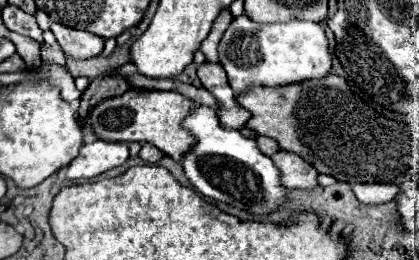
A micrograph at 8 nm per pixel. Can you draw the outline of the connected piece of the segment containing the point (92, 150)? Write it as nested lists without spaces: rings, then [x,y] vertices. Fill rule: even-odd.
[[[96,140],[92,144],[84,144],[80,154],[66,170],[68,180],[88,180],[104,174],[116,166],[122,166],[128,160],[128,146],[120,142],[104,142]]]

